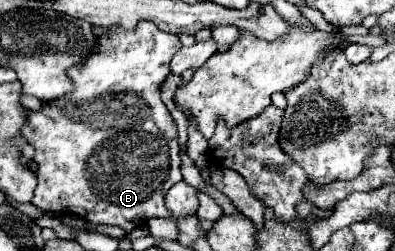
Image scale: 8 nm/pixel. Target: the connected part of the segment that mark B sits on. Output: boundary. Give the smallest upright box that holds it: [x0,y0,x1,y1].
[22,20,182,232]

